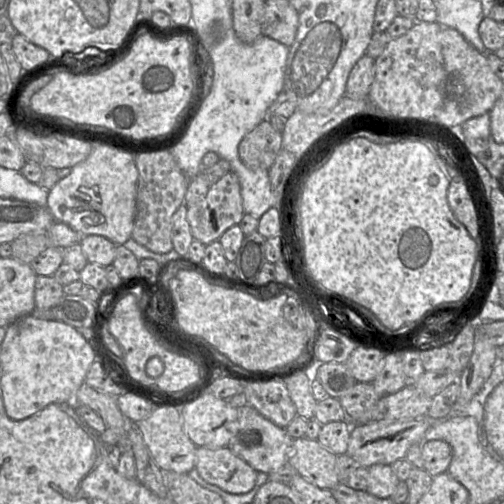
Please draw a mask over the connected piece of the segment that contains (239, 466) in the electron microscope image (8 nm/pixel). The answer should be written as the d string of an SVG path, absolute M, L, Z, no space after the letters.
M196 447L199 475L208 483L232 494L245 494L256 483L258 472L229 447L209 449Z

